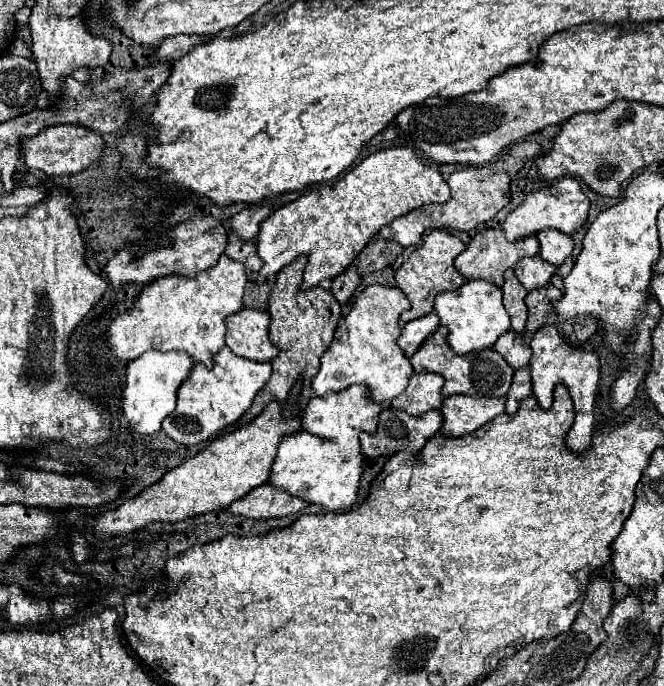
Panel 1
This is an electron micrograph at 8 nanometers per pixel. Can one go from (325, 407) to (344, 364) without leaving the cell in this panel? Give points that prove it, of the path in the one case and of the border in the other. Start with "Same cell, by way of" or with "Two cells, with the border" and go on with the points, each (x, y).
Two cells, with the border (313, 396), (325, 397), (328, 393), (337, 393), (352, 385), (363, 385), (366, 388), (366, 395), (372, 401), (378, 401), (379, 404), (390, 402)

